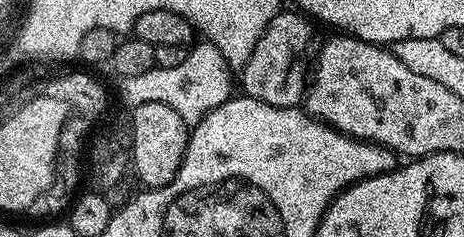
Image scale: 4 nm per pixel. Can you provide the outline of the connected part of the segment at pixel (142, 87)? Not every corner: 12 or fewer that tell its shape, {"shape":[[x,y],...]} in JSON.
{"shape":[[216,46],[121,84],[127,106],[164,103],[193,127],[230,100],[236,77]]}

